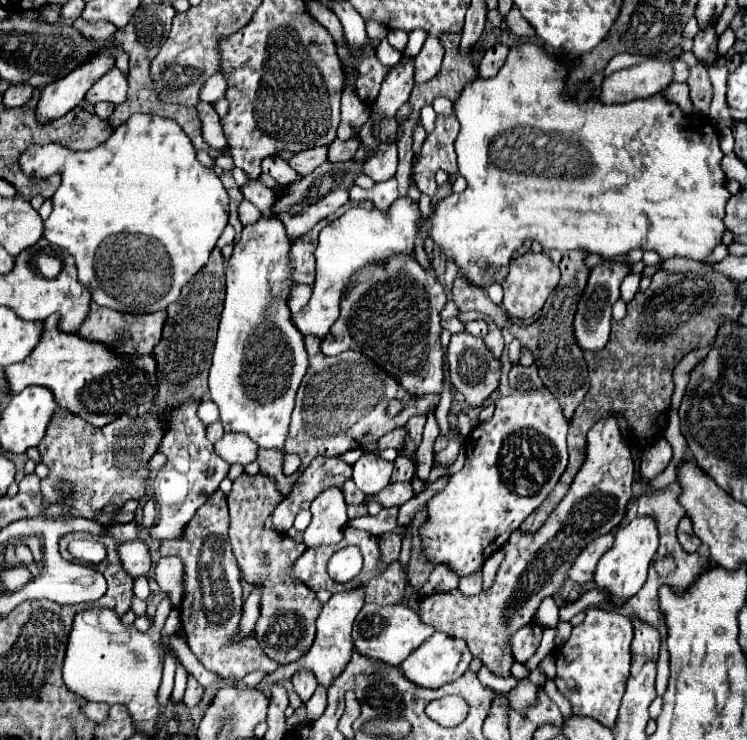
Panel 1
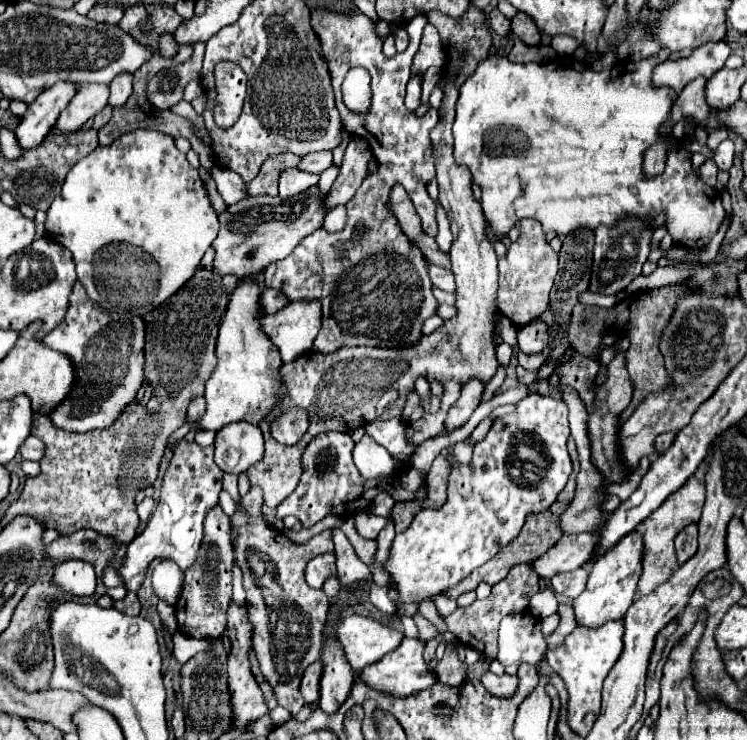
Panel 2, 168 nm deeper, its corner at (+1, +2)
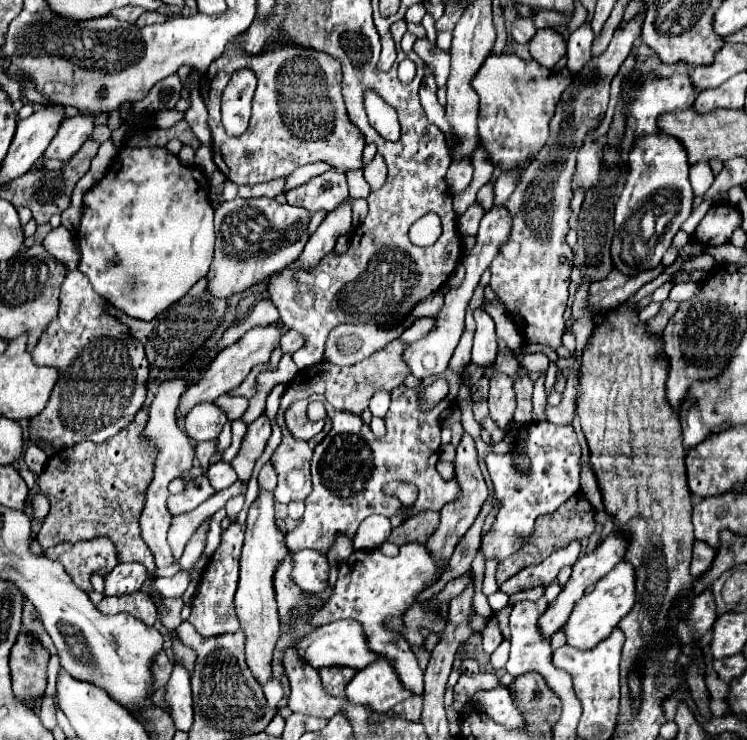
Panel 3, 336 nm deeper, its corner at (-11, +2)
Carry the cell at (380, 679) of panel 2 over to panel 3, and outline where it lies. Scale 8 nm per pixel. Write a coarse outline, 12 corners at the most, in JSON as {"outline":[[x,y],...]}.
{"outline":[[388,660],[358,670],[346,698],[388,712],[412,698]]}

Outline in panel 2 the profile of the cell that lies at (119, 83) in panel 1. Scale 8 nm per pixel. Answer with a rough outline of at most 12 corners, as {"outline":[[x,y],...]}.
{"outline":[[84,84],[50,132],[78,132],[108,104],[106,84]]}

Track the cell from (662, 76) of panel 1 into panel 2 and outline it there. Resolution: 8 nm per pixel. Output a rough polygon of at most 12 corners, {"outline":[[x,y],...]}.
{"outline":[[704,44],[688,58],[656,66],[654,84],[680,92],[716,74],[730,46]]}

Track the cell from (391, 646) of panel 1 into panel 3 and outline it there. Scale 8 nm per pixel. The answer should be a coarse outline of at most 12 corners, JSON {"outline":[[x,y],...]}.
{"outline":[[336,620],[296,646],[314,666],[366,668],[380,656],[356,620]]}

